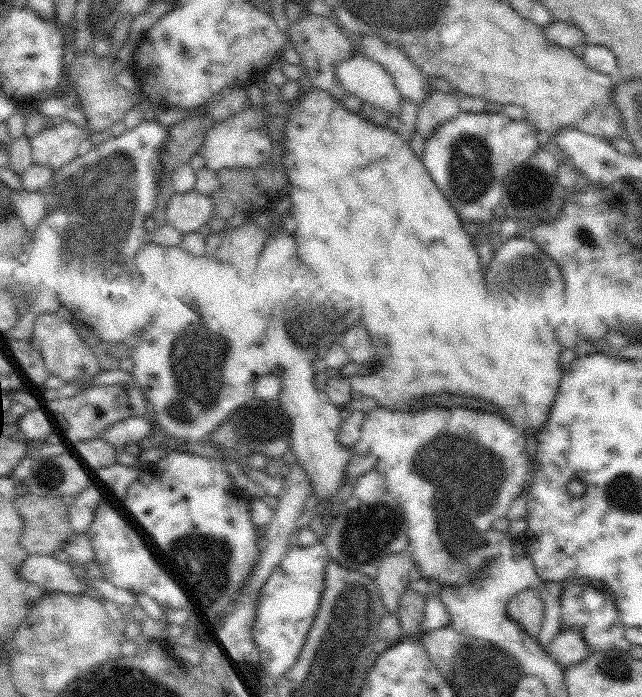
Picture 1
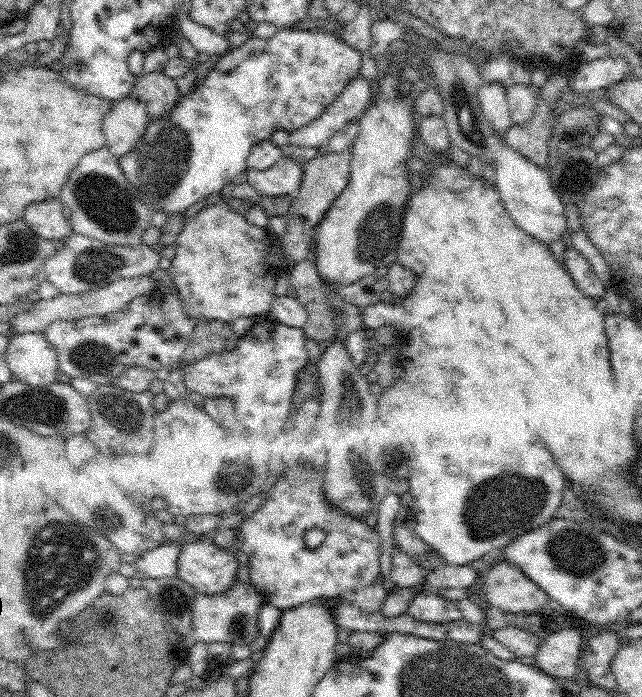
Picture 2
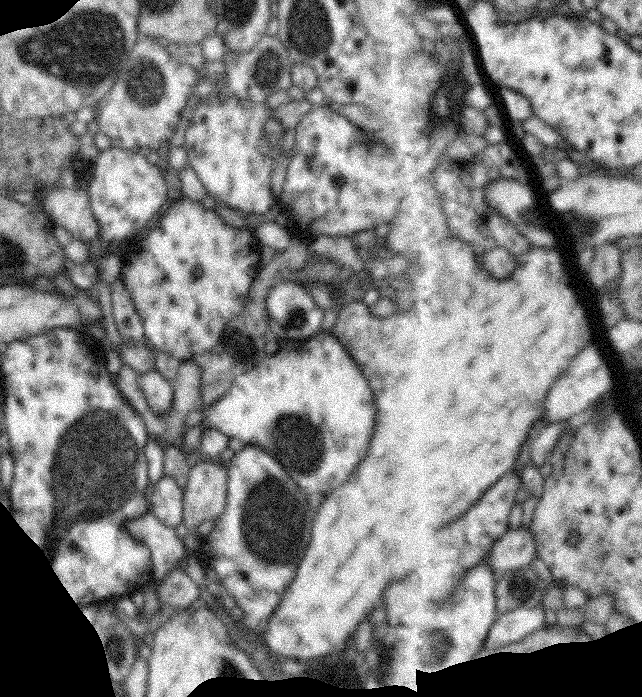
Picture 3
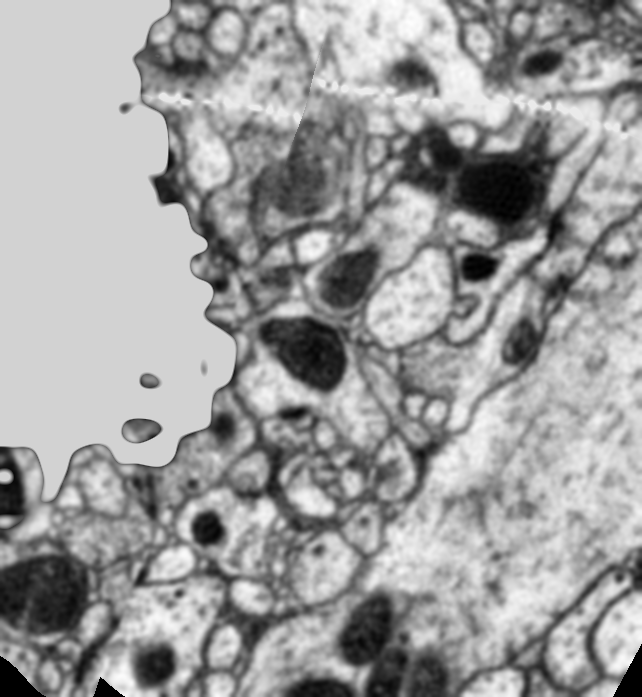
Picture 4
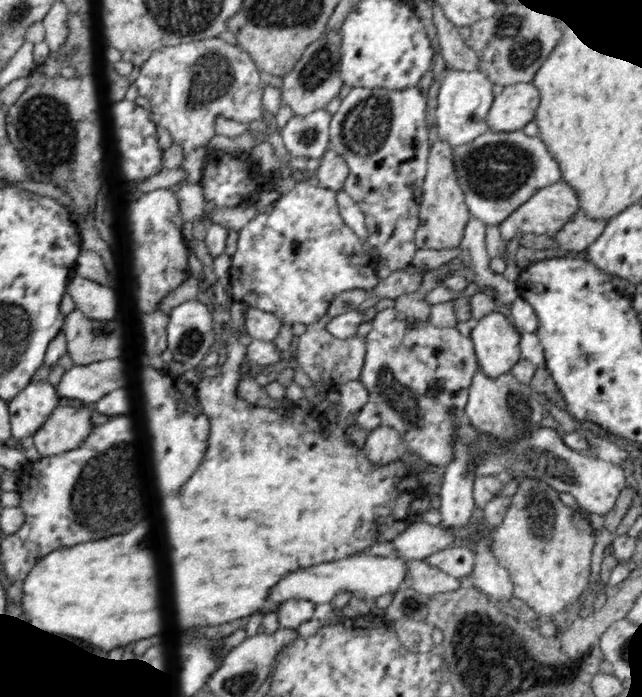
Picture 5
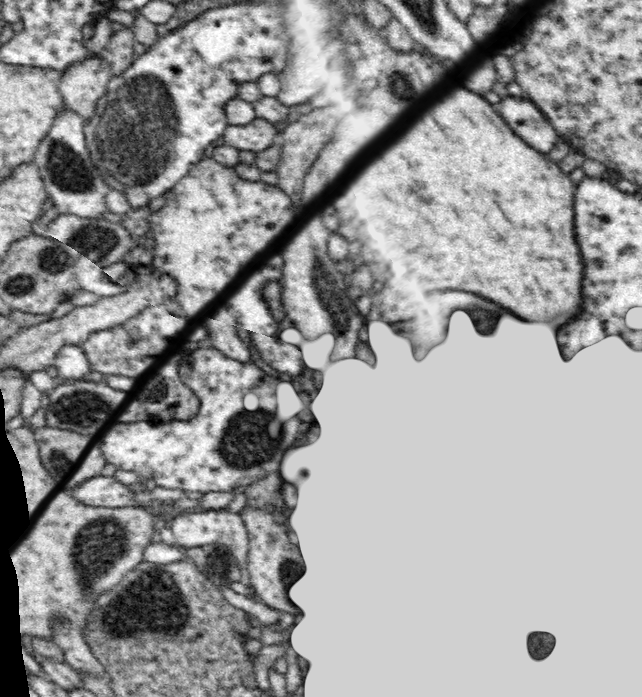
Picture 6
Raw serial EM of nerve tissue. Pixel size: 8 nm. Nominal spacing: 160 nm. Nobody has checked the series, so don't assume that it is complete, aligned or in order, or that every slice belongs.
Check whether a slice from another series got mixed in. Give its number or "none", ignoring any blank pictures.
4

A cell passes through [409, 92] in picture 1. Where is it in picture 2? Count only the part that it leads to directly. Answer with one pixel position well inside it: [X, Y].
[493, 101]

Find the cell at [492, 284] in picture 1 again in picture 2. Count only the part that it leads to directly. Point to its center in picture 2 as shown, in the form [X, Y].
[579, 269]

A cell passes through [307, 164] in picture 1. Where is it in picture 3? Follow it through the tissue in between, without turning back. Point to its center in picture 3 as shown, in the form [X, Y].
[463, 364]

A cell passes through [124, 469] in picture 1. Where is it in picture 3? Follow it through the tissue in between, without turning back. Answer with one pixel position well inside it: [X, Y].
[265, 70]

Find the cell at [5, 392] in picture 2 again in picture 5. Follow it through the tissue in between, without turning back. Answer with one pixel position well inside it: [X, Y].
[313, 82]

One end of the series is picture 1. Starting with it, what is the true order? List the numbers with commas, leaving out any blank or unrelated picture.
1, 6, 2, 3, 5

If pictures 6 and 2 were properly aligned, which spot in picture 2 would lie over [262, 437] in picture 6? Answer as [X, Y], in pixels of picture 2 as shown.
[245, 481]

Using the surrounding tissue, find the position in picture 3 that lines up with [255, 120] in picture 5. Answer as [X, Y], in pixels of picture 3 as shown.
[217, 91]

